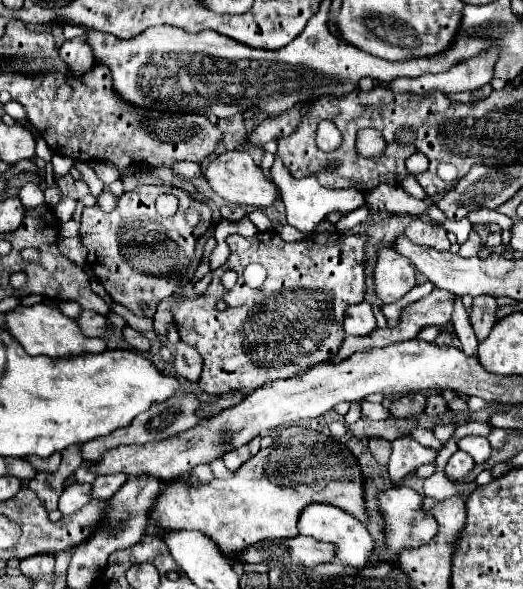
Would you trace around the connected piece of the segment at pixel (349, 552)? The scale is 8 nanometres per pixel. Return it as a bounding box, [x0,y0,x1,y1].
[298,504,376,568]

